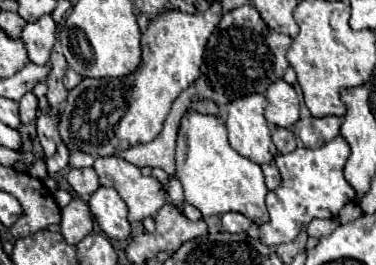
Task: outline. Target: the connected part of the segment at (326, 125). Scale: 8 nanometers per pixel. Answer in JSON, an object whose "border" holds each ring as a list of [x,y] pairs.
{"border":[[[308,117],[308,119],[300,119],[300,121],[294,125],[294,133],[296,133],[296,137],[298,137],[298,133],[300,133],[302,127],[312,127],[314,133],[318,135],[318,141],[328,143],[328,141],[332,141],[332,139],[338,135],[340,125],[342,125],[342,119],[340,119],[340,117],[322,117],[322,119]]]}

